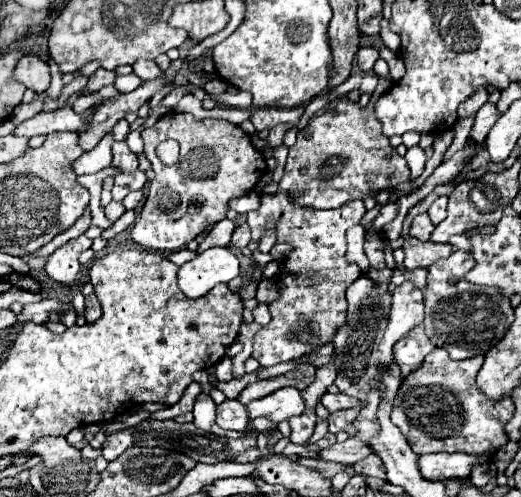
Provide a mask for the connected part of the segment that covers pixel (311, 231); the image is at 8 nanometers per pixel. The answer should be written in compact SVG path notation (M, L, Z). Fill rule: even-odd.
M277 192L273 196L263 194L259 210L247 214L251 240L261 240L261 236L267 232L267 222L275 220L277 244L285 242L291 246L291 252L285 256L277 280L279 298L269 304L271 322L255 334L253 358L261 366L273 366L277 362L301 358L319 348L315 344L301 344L301 340L289 340L289 332L297 332L297 328L301 328L301 322L307 322L313 332L317 332L317 340L321 340L321 346L331 344L337 330L343 328L347 320L345 290L361 276L361 268L357 264L349 264L345 258L345 232L351 226L359 224L363 214L363 200L353 200L337 210L317 210L293 204L285 192Z

